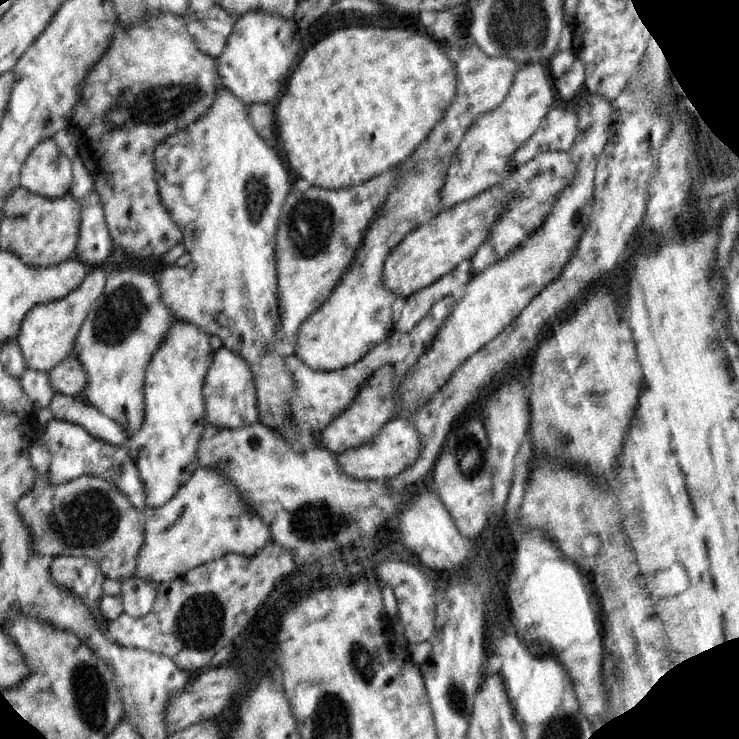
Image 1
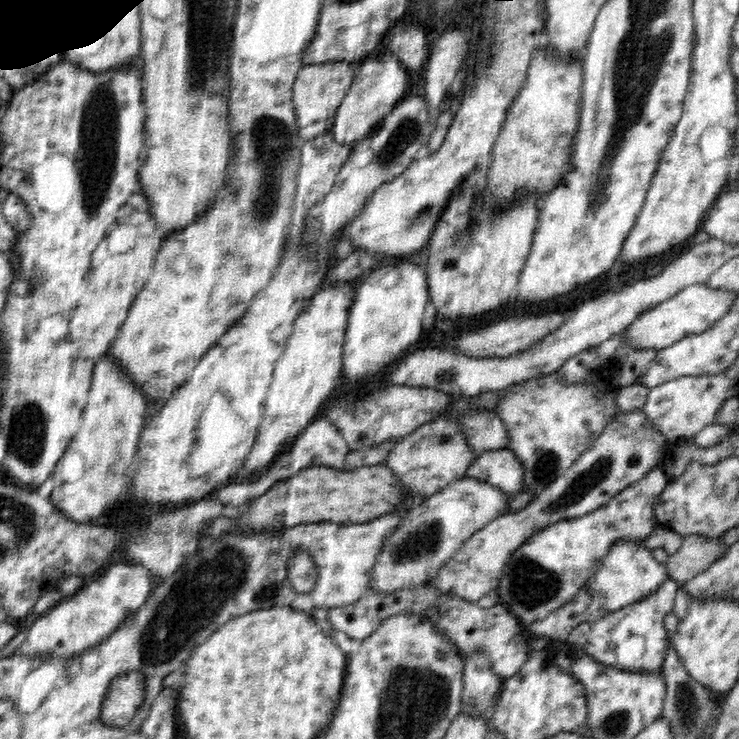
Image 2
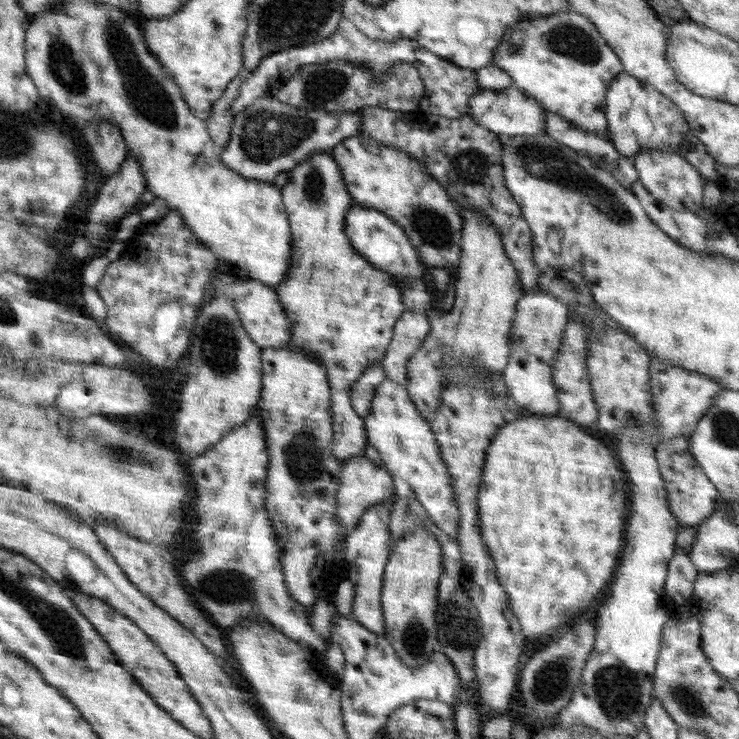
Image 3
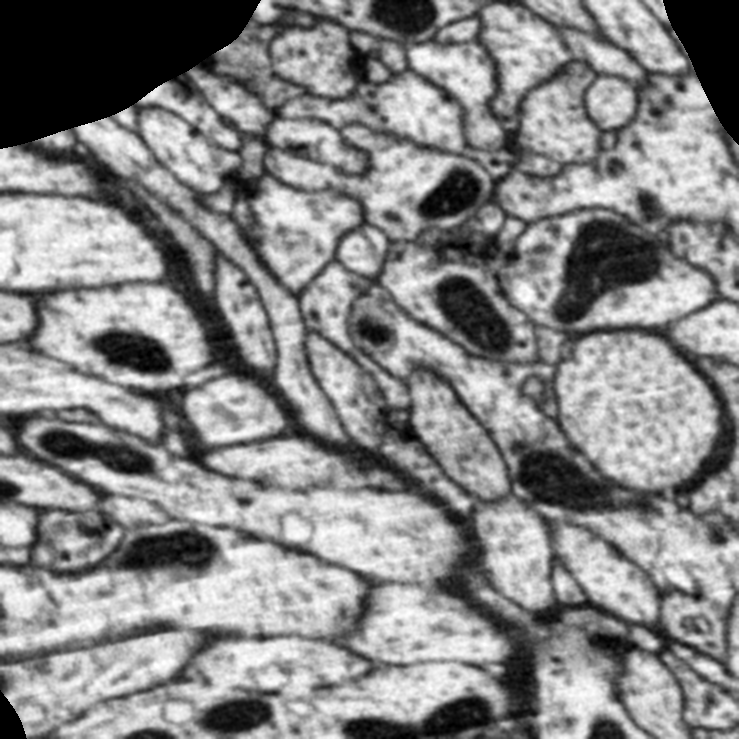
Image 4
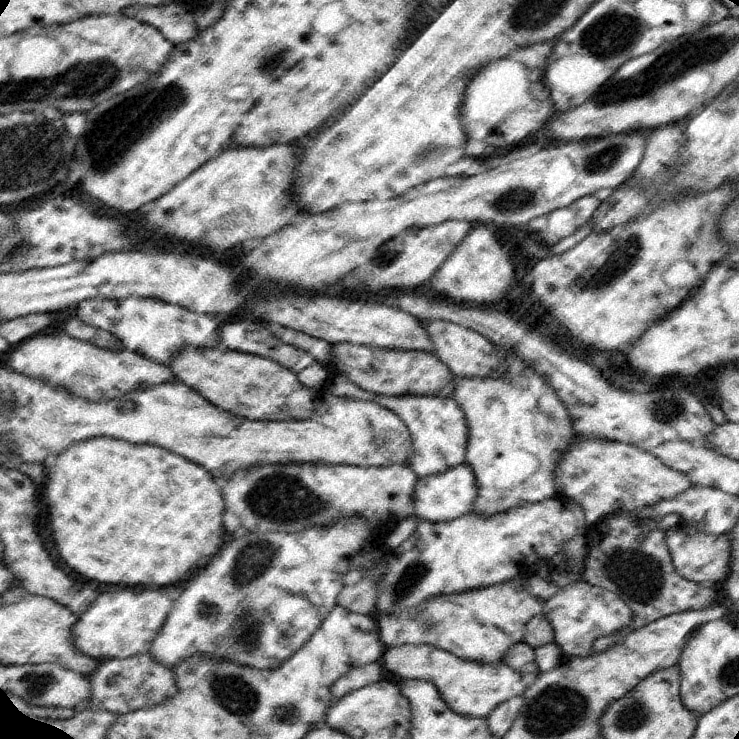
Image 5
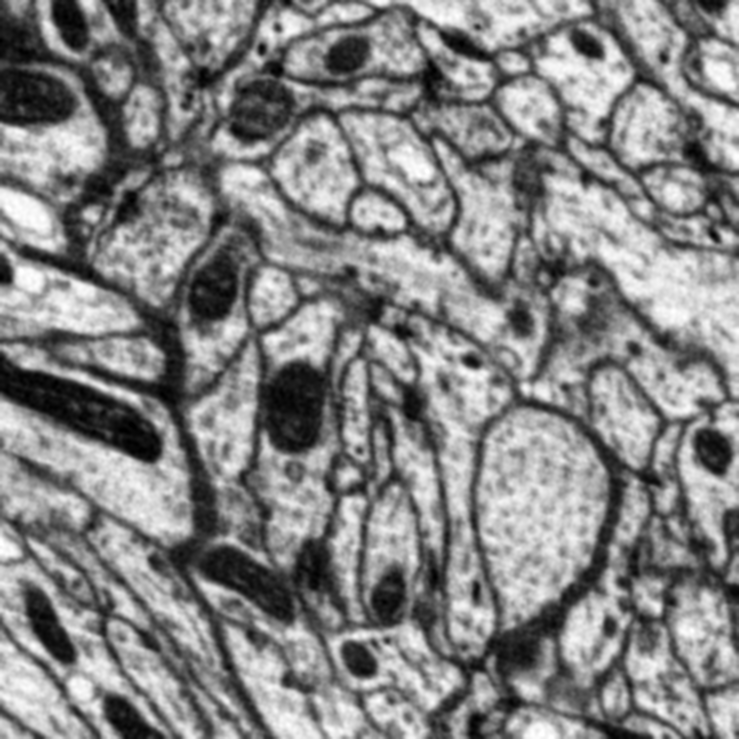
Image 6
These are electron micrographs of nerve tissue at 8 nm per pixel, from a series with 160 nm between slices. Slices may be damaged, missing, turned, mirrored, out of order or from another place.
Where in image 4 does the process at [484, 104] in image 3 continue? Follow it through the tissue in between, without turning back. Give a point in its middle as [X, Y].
[466, 70]

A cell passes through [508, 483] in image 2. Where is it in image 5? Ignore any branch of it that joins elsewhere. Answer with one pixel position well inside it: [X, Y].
[444, 497]

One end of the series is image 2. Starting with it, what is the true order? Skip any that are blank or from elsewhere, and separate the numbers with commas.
2, 4, 5, 1, 6, 3

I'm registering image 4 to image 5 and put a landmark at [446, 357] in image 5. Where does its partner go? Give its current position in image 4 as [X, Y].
[278, 367]

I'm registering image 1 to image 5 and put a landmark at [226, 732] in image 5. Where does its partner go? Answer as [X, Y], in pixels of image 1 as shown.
[110, 78]

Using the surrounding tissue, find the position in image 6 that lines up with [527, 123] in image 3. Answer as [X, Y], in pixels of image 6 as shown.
[524, 114]

